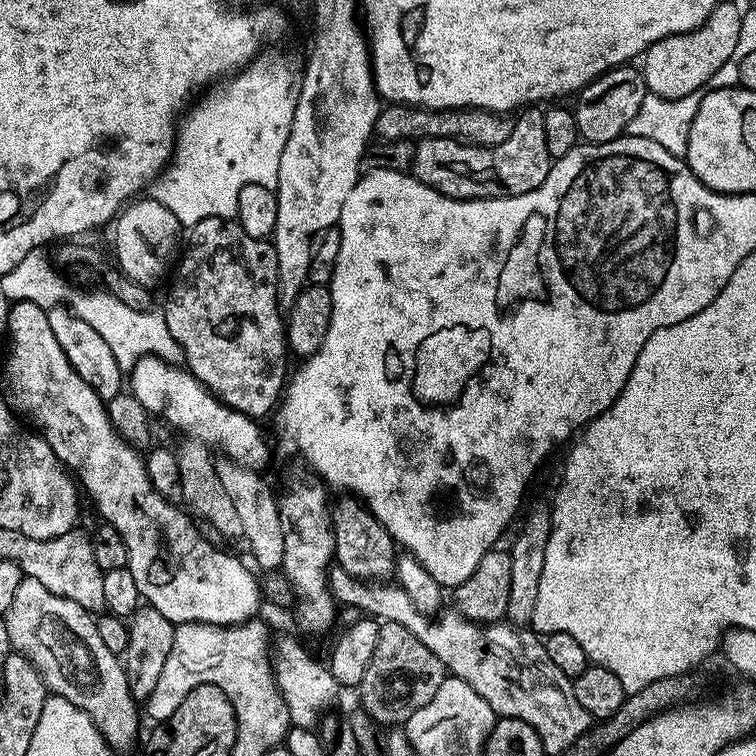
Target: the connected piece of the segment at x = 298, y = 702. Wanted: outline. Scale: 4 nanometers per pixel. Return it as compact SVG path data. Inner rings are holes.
M282 634L272 642L273 671L276 673L276 684L283 700L287 704L292 724L298 727L313 729L322 713L329 711L334 705L340 687L327 665L314 657L302 646L292 634Z

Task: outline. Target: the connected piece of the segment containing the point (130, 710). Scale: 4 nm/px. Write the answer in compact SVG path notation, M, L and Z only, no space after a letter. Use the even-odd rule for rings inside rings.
M25 576L22 582L18 582L14 602L10 602L10 610L3 613L2 622L6 626L11 651L25 656L32 663L34 670L38 670L38 674L44 680L45 688L51 695L66 698L66 702L74 702L74 706L78 706L86 714L90 714L94 726L100 731L102 738L113 753L120 754L120 752L130 751L135 746L136 739L138 739L138 744L141 739L141 709L128 685L128 673L121 657L117 653L106 650L106 642L102 642L102 638L98 634L98 626L93 613L83 609L77 602L51 593L34 578Z

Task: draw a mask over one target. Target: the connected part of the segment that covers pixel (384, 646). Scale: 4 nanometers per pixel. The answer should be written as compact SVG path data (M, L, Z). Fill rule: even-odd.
M385 620L380 624L378 646L374 646L374 658L370 658L370 666L366 666L366 678L362 678L358 695L364 703L361 704L363 711L377 725L400 726L414 710L422 710L422 706L438 694L438 686L442 686L445 678L443 662L425 644L405 626Z

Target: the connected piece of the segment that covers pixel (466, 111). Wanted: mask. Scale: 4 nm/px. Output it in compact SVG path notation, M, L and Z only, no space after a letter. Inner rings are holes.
M389 103L381 107L376 119L375 135L381 141L394 141L407 138L419 142L437 136L460 140L464 144L479 144L482 148L492 148L495 144L506 142L516 125L515 119L508 114L497 114L482 108L421 108L413 103Z

